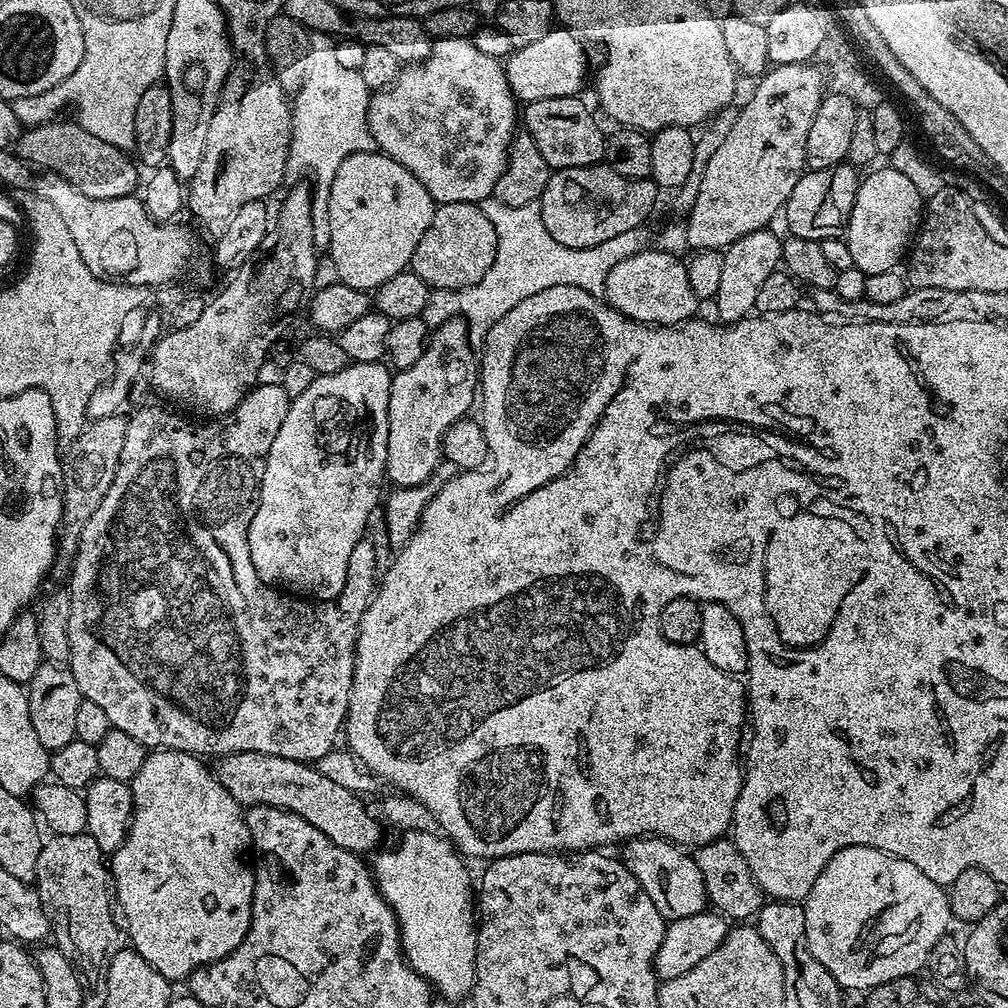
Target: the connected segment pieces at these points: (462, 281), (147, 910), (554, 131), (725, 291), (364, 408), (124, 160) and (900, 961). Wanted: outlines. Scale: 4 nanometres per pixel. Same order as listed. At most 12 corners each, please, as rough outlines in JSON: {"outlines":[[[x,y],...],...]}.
{"outlines":[[[480,204],[437,207],[410,271],[457,292],[486,278],[496,235]],[[149,751],[110,856],[134,951],[170,982],[250,930],[245,813]],[[580,96],[529,100],[549,169],[601,163],[606,132]],[[768,228],[723,249],[717,317],[753,315],[762,282],[781,267]],[[393,373],[291,397],[248,527],[258,578],[321,603],[386,484]],[[57,118],[25,127],[16,155],[91,200],[133,195],[137,161]],[[853,844],[803,906],[845,991],[917,975],[953,919],[918,866]]]}

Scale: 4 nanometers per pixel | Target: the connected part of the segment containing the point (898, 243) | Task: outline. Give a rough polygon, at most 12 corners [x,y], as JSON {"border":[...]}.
{"border":[[873,167],[846,225],[852,267],[895,269],[923,219],[902,170]]}

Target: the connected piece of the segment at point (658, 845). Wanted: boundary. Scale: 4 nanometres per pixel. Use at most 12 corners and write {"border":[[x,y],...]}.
{"border":[[660,836],[622,862],[665,921],[709,907],[695,855]]}

